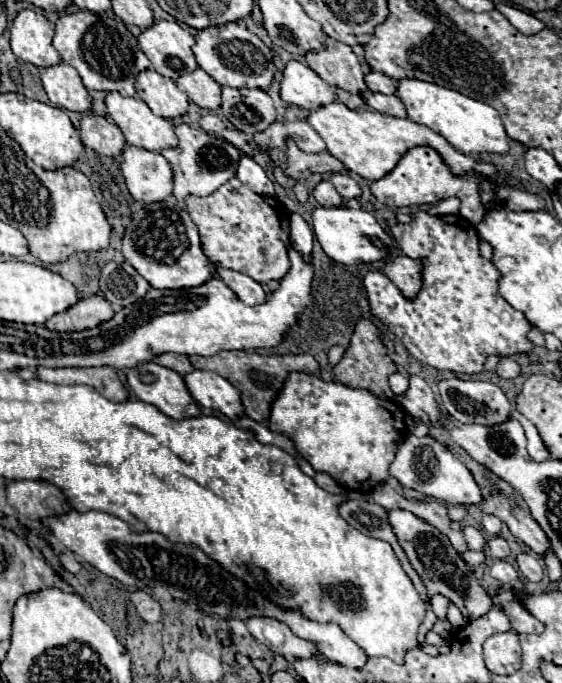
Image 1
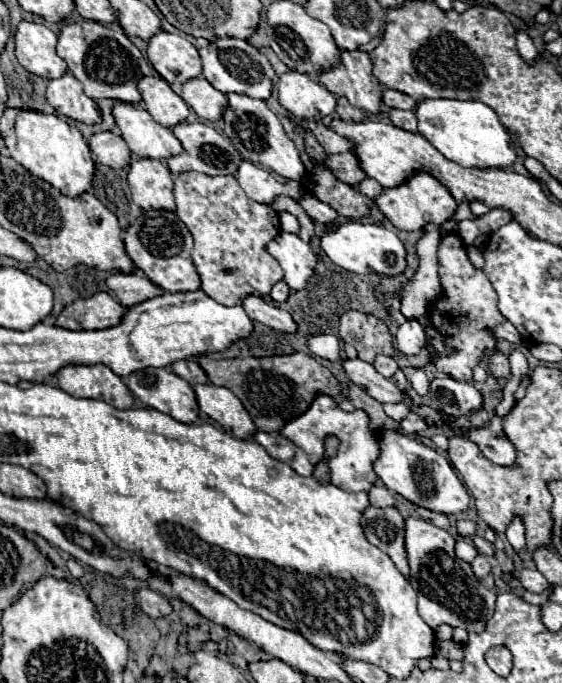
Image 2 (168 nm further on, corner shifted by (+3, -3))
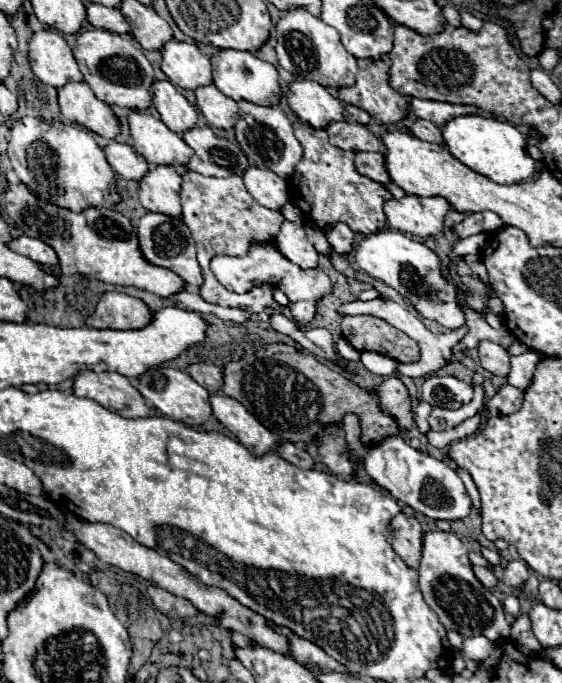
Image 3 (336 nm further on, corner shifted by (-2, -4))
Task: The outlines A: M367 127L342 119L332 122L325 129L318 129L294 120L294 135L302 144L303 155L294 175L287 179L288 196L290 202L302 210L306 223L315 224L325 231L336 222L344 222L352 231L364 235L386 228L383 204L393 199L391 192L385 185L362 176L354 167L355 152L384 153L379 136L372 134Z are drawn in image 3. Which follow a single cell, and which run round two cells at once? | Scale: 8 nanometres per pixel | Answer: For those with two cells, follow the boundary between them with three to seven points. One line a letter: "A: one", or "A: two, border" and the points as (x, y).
A: two, border (325, 128), (328, 140), (333, 145), (354, 152)

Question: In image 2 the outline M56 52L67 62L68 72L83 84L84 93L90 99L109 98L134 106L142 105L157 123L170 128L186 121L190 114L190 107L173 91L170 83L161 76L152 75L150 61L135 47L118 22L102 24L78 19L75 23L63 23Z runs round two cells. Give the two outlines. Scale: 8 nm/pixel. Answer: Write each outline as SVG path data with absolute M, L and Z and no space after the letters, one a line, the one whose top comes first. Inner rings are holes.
M78 19L75 23L63 23L56 52L67 62L68 72L83 84L84 93L90 99L109 98L134 106L142 105L137 85L143 77L152 75L153 68L148 58L135 47L118 22L102 24Z
M145 76L139 81L137 88L142 97L142 106L151 117L164 127L186 121L190 107L161 76Z

